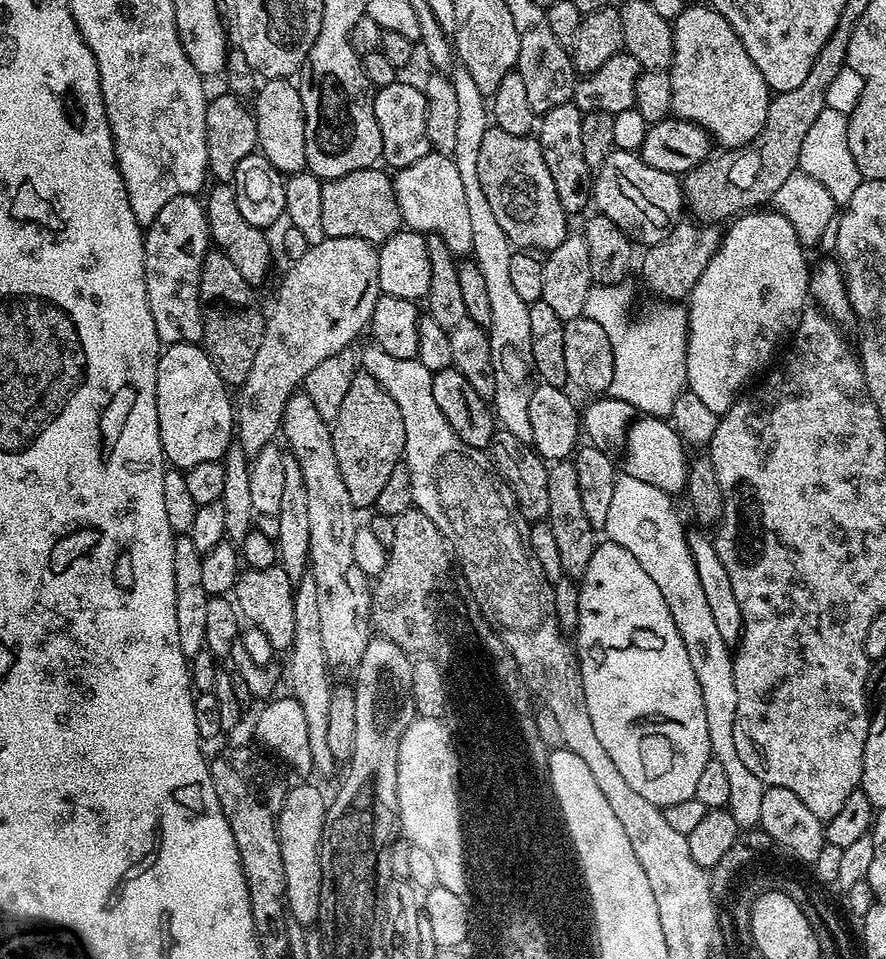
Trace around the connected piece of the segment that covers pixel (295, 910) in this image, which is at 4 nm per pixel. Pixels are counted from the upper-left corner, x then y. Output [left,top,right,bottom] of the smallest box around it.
[276,784,329,926]

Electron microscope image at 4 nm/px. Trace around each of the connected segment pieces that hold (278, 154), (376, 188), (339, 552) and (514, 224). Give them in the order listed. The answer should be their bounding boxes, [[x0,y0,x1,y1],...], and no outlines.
[[254,78,308,173],[322,167,402,246],[282,390,372,670],[478,126,570,250]]

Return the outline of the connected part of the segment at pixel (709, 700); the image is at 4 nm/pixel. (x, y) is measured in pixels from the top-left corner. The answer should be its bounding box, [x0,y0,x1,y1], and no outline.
[602,475,766,829]

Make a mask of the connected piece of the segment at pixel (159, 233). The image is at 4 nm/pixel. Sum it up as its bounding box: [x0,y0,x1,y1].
[144,196,210,345]

